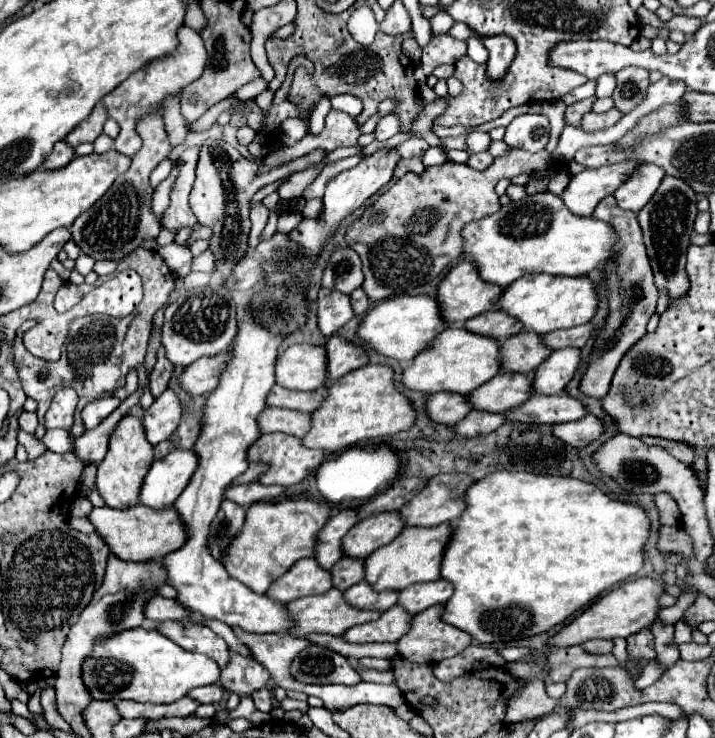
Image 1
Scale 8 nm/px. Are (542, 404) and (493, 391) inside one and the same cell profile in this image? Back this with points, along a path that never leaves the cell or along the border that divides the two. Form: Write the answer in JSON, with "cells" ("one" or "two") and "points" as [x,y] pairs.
{"cells":"two","points":[[505,414],[507,411],[517,409],[522,404],[527,403],[530,396],[534,395],[534,392]]}

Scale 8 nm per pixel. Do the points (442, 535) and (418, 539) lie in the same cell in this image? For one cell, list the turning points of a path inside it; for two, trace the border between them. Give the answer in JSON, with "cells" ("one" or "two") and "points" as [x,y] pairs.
{"cells":"one","points":[[430,535]]}

